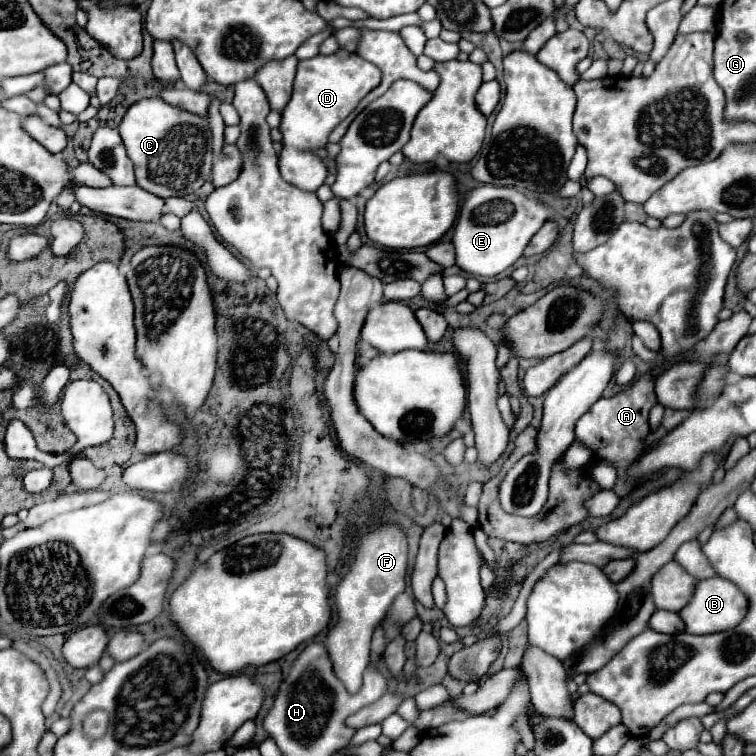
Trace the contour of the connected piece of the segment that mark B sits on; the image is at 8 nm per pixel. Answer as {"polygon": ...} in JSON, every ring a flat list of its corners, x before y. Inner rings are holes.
{"polygon":[[709,577,703,581,697,581,695,585,695,593,691,597,691,601,679,611,679,617,685,623,685,631,693,633,693,635,707,635,707,633,717,633,717,631,727,631,731,627,735,627,743,615,747,613,747,599,739,593,739,589,735,585,731,585,731,581,725,581,721,577]]}

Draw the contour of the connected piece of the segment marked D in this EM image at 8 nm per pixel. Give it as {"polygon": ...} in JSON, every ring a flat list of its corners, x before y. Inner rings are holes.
{"polygon":[[339,49,333,55,315,55,299,61,291,101,281,113,283,153,279,155,279,169,287,183,311,193,323,185,327,167,317,155,311,153,311,149,325,147,327,135,333,131,333,127,339,125,357,107,357,103,379,85,379,79,379,69,373,63,345,49]]}

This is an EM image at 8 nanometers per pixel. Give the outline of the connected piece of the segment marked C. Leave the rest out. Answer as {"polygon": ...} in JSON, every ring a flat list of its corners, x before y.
{"polygon":[[161,97,141,99,133,103,121,125,119,135,135,165,137,185,159,197,185,197,195,193,211,173,213,147,211,131,205,119,171,107]]}

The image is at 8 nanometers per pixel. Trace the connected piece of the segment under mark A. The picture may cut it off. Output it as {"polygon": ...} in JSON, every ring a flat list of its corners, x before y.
{"polygon":[[659,365,655,367,649,375,641,377,635,385,627,387,625,391,605,399,601,397,583,417,579,417,577,425,575,425,575,435,577,439,581,439,585,445,591,447,591,451,595,453,595,459,607,459,611,463,617,465,617,483,615,483,615,491,619,493,619,497,625,497,633,485,627,481,625,477,625,469,643,453,645,445,643,439,649,433,649,409,657,403,655,395,653,395,653,377,659,375,661,369,667,369,669,365]]}

